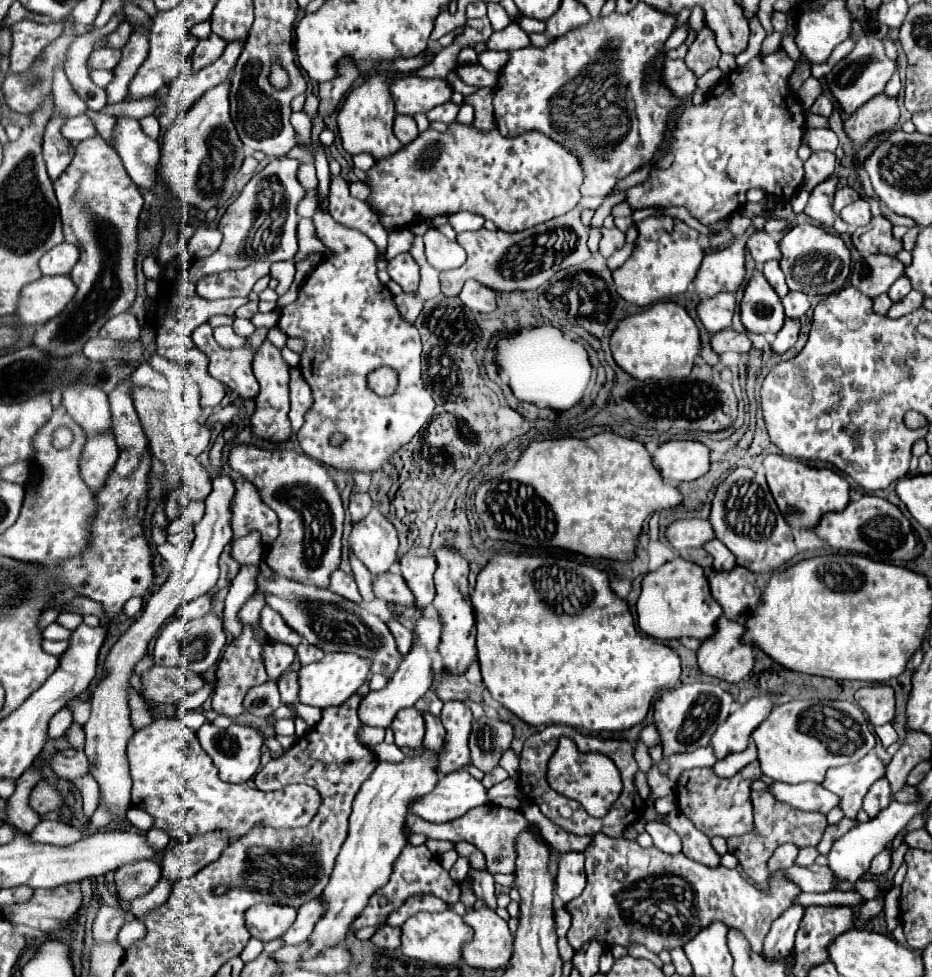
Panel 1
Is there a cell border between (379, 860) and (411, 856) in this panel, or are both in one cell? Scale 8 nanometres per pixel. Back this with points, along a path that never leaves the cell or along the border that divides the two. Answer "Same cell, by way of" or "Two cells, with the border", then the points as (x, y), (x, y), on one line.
Two cells, with the border (370, 900), (370, 897), (376, 891), (379, 891), (389, 883), (395, 860), (402, 854), (404, 847), (409, 842)

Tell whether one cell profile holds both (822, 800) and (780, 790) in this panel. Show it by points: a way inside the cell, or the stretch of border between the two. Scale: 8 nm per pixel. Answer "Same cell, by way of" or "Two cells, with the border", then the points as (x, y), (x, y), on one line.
Same cell, by way of (807, 796)

